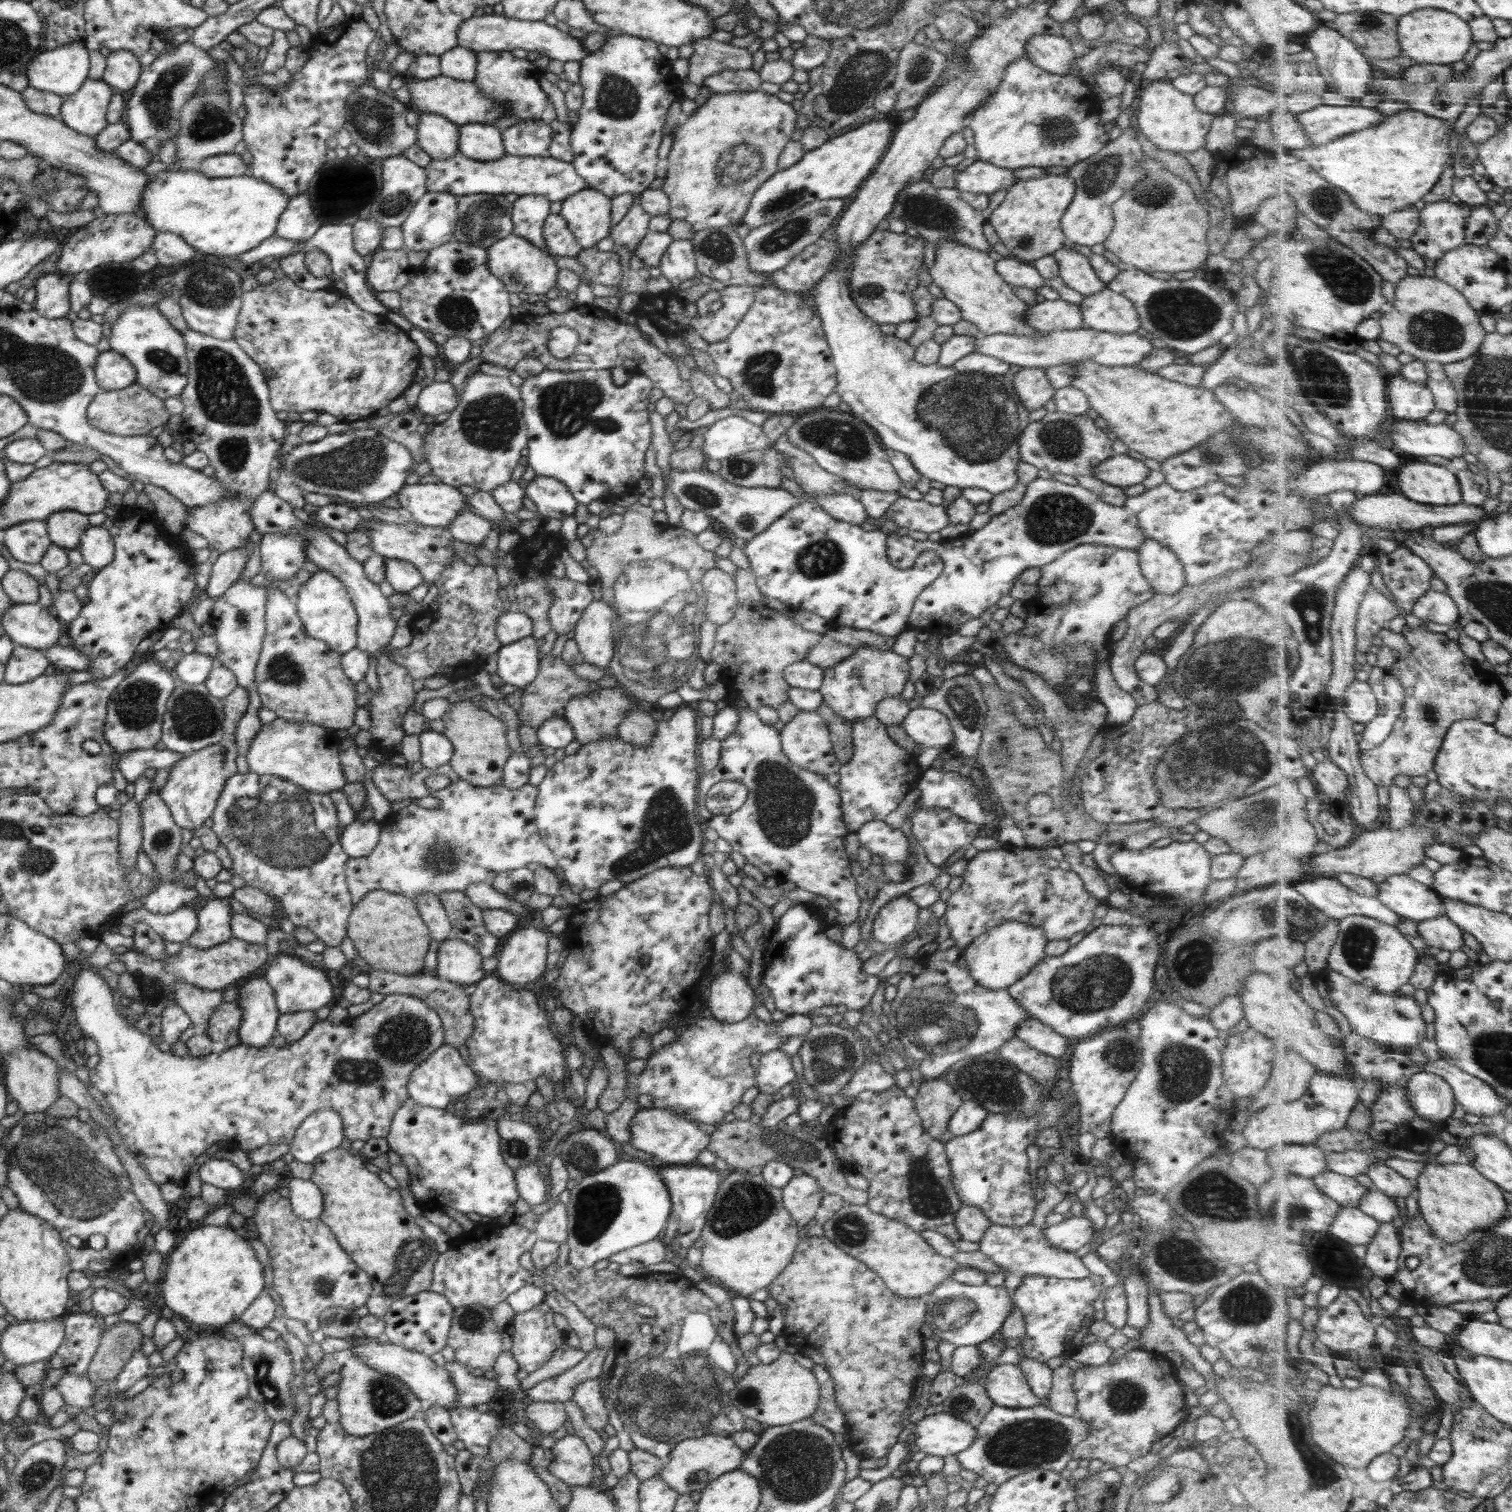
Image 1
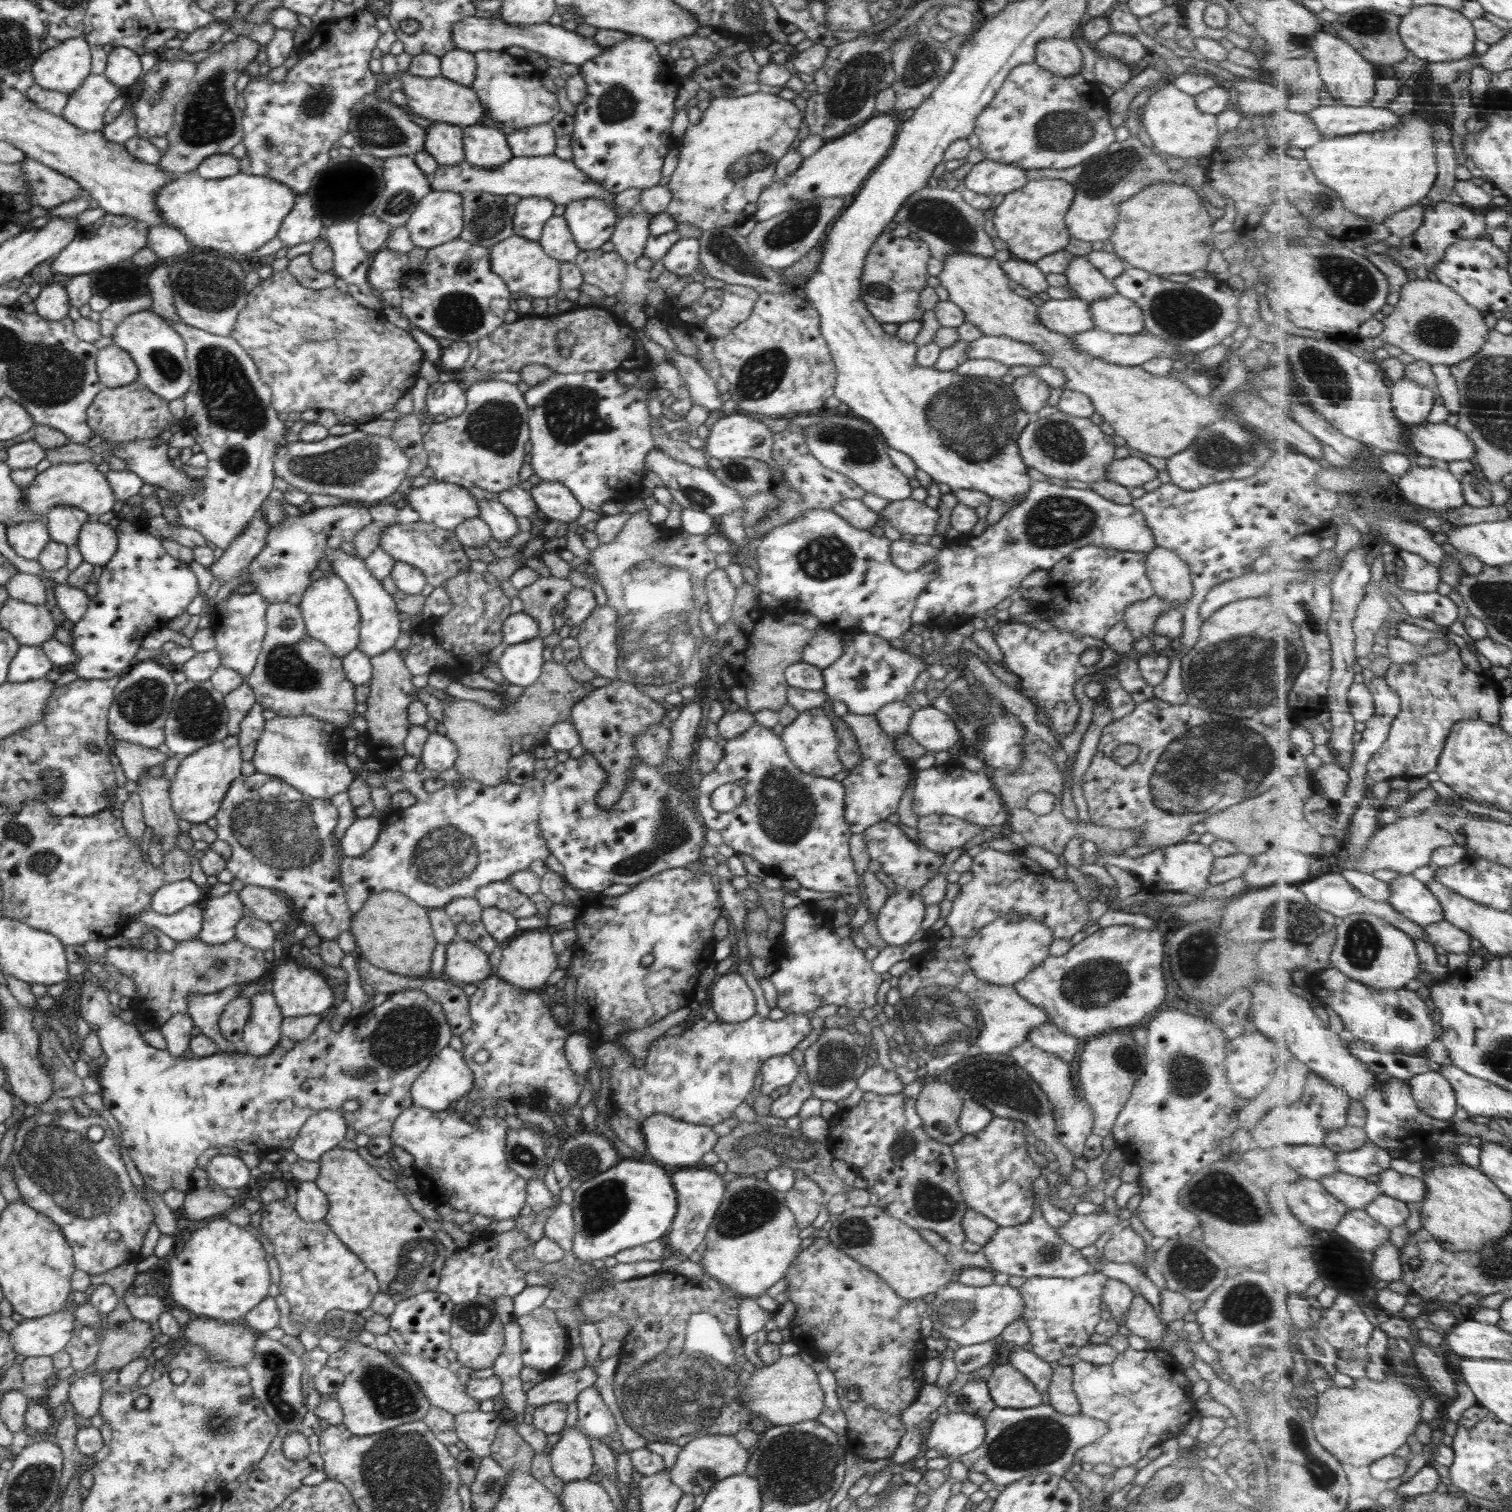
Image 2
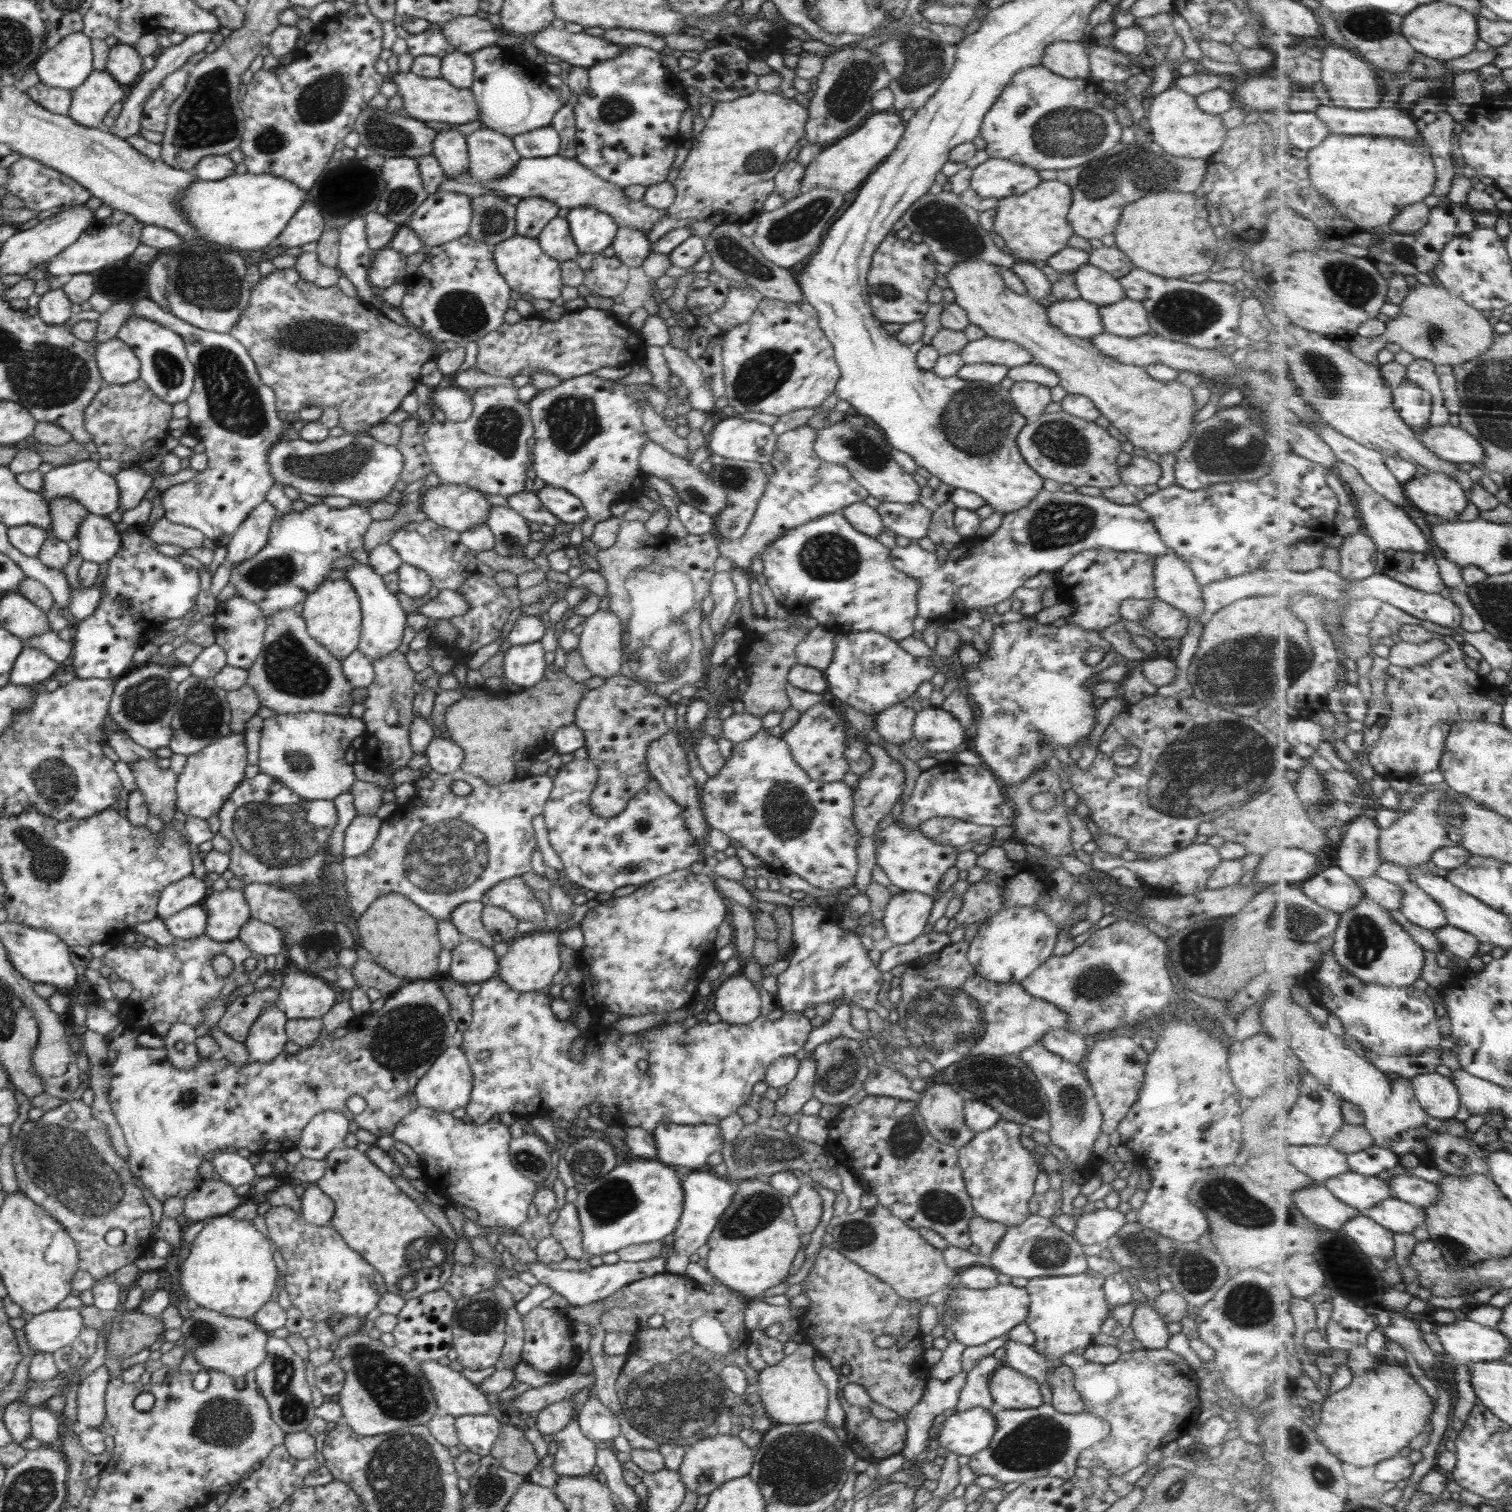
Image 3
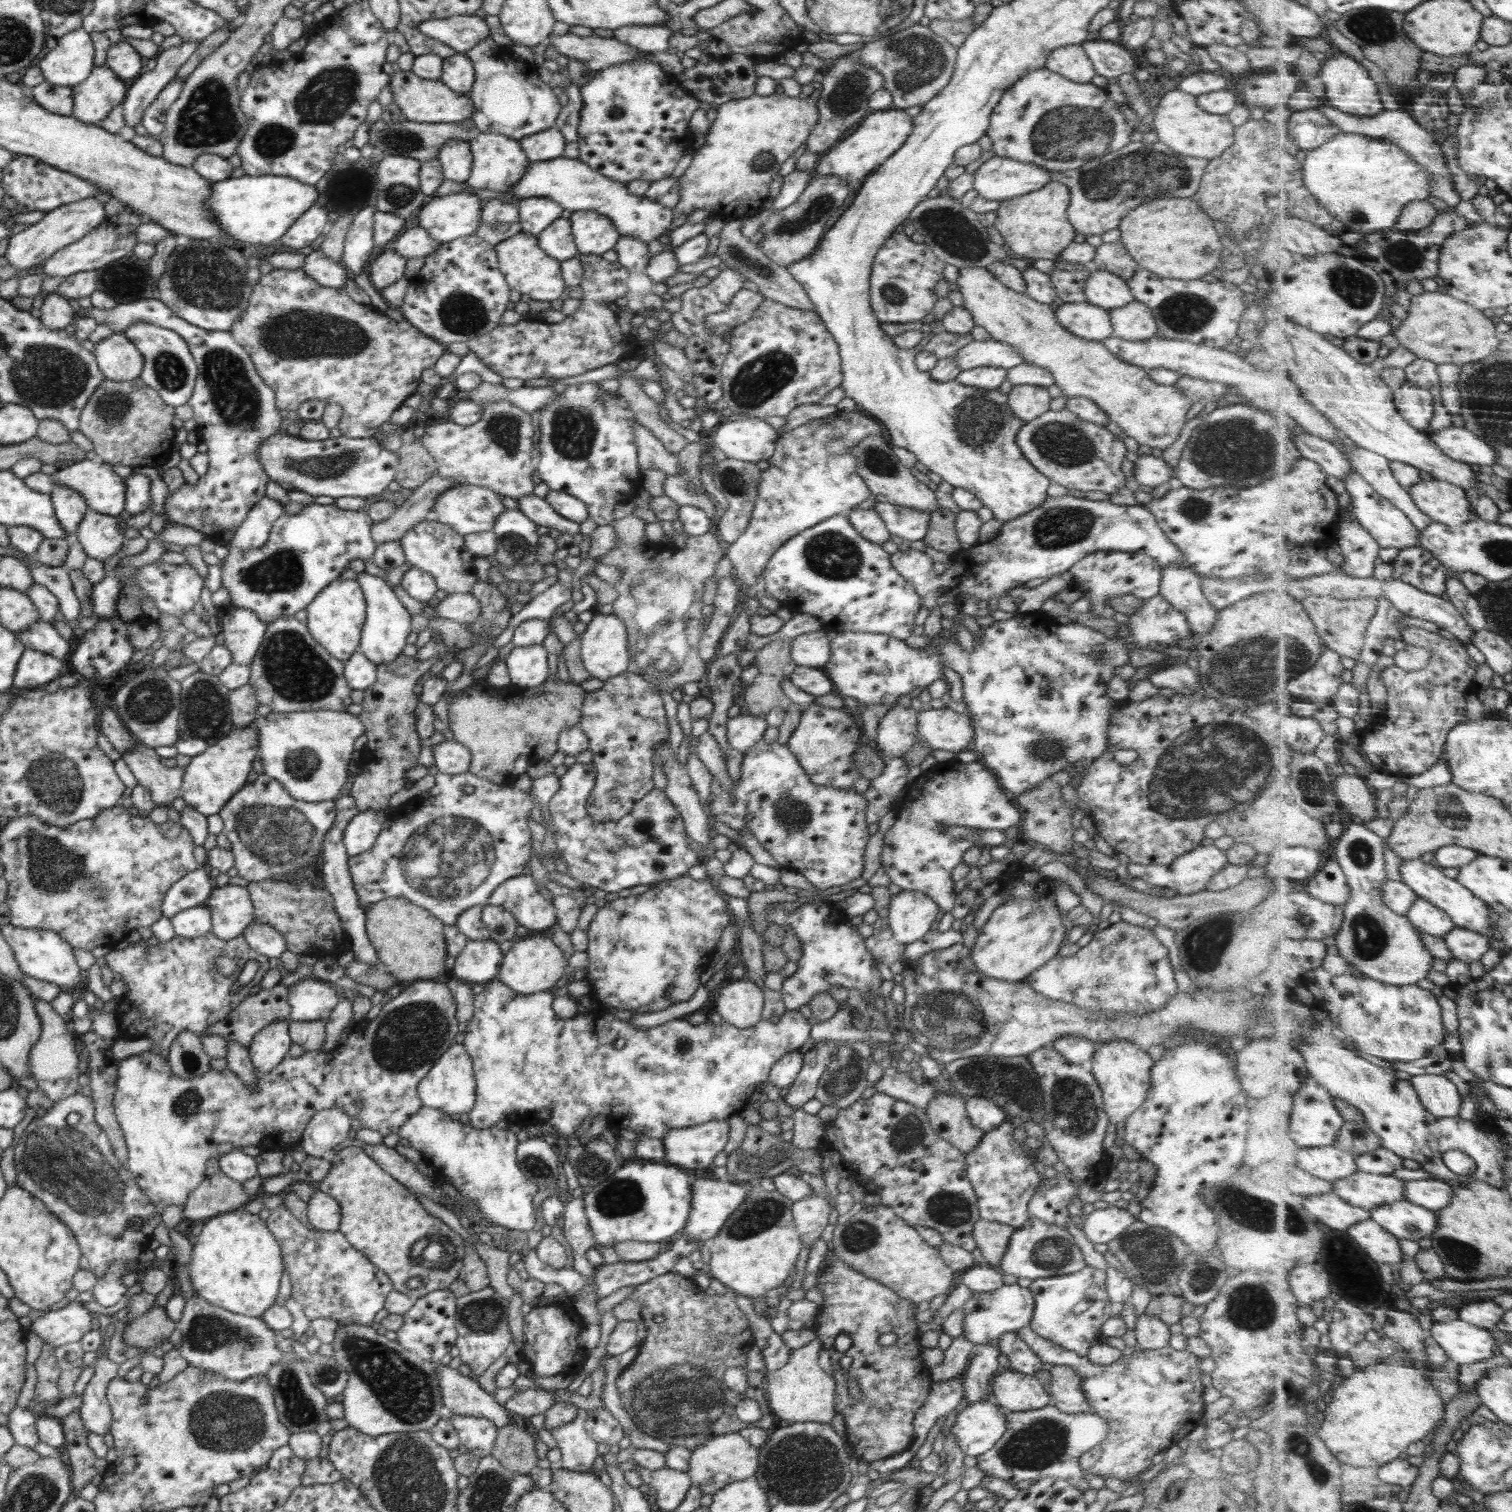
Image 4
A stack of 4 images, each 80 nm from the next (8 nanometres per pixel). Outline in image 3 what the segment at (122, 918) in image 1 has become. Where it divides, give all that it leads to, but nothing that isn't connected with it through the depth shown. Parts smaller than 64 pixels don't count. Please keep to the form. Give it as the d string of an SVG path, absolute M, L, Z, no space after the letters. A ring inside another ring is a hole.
M192 905L163 918L163 921L175 938L190 939L205 934L207 912L201 905Z

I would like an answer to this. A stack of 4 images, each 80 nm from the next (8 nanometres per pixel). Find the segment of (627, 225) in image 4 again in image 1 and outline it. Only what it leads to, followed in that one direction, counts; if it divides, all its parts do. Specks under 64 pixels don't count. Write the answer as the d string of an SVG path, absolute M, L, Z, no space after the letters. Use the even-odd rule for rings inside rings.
M458 152L448 160L434 160L426 170L426 189L430 192L446 192L458 198L468 194L516 194L518 196L538 195L550 202L564 202L568 196L586 190L588 185L578 176L574 166L562 160L540 156L514 156L506 153L500 160L480 162L470 160Z

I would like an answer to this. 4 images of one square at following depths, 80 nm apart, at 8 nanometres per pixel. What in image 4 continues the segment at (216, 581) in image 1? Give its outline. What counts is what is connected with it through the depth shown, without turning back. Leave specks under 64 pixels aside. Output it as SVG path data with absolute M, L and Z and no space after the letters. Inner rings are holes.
M266 496L261 498L236 529L235 535L231 538L231 545L242 550L250 550L266 544L273 522L284 512L284 506L278 501Z

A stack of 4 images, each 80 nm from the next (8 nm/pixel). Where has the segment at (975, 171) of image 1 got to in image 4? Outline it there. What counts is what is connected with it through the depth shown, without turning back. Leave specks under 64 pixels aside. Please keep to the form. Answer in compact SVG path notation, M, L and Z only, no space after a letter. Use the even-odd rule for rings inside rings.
M994 156L986 160L973 175L973 190L986 200L1002 200L1024 196L1052 182L1052 172L1034 164Z

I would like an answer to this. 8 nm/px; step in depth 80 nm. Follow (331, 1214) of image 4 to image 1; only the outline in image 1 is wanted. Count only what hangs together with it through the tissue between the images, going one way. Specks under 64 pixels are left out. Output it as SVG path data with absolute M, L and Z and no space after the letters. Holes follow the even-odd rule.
M291 1177L288 1184L289 1202L294 1215L304 1220L320 1218L323 1210L322 1191L311 1181Z

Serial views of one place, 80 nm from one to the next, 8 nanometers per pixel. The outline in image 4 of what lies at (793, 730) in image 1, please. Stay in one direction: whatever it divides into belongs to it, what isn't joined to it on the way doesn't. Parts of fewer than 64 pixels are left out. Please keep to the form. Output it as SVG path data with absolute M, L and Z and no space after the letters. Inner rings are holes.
M810 703L801 711L800 722L792 732L787 748L794 754L813 783L854 790L854 781L862 777L857 772L854 752L866 743L872 744L864 735L861 719L854 717L844 708L836 709Z

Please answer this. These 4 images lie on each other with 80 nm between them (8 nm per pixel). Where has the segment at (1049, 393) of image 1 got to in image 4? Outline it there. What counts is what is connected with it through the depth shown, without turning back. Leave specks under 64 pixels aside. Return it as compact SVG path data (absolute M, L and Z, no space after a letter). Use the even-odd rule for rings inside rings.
M1027 384L1014 386L1007 398L1008 408L1023 424L1050 410L1052 400L1044 387Z

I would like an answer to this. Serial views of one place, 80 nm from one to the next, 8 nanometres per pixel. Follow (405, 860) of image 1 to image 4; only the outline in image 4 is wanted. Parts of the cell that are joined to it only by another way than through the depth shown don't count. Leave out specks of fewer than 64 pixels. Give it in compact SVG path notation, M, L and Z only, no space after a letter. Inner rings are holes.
M440 771L433 772L436 775L435 787L394 809L388 822L383 824L383 829L372 848L362 854L349 856L348 866L360 906L365 910L372 903L380 902L385 898L402 897L420 908L425 908L445 925L455 925L458 915L467 908L488 904L489 896L502 885L502 882L529 872L528 862L532 855L532 845L527 818L536 804L540 804L543 808L543 805L558 792L561 779L554 774L535 779L532 781L531 793L525 793L511 783L499 785L490 780L480 779L479 776L472 775L470 771L455 778L447 777ZM462 785L470 785L470 792L462 791ZM444 816L476 819L484 828L490 828L494 839L494 850L497 852L497 862L494 863L493 872L480 888L466 893L466 896L455 896L453 899L446 900L432 895L426 896L426 893L411 888L404 878L404 870L400 864L402 848L408 837L420 826L426 826L428 822L436 818L444 818Z

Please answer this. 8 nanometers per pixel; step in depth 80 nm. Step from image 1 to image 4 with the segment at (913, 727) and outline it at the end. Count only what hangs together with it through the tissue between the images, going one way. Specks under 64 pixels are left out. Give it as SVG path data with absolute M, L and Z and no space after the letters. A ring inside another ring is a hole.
M945 706L940 709L921 710L917 714L917 730L920 739L926 741L933 751L951 751L955 754L964 751L976 734L968 713L958 714Z

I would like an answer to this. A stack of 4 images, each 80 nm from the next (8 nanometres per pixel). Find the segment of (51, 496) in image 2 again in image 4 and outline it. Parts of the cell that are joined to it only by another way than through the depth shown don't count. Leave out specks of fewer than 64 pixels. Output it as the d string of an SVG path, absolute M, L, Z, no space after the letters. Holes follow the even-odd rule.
M84 458L68 468L57 469L53 481L79 492L90 509L116 517L125 509L126 485L111 465Z

